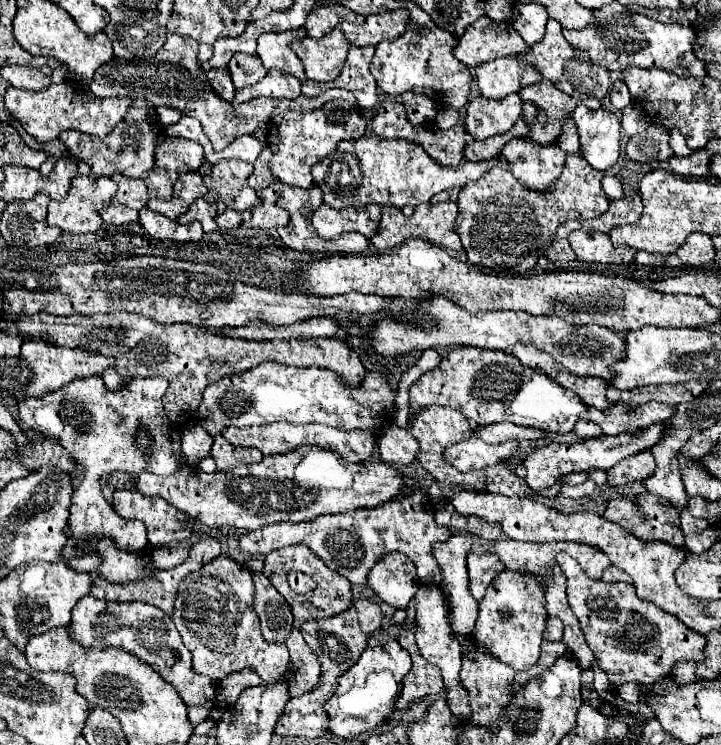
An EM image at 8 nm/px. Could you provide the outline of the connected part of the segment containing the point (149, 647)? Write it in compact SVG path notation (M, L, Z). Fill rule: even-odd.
M85 596L73 608L73 618L71 618L69 628L71 628L71 632L75 632L75 638L85 648L103 650L103 648L115 646L115 648L123 648L129 654L147 662L155 672L159 672L165 678L165 682L169 682L177 688L179 696L185 700L185 704L189 708L189 722L193 726L197 726L209 718L209 714L215 706L215 684L211 678L193 672L191 652L181 642L181 636L173 624L171 616L167 616L159 608L145 604L145 602L123 604L123 602L109 602L109 600Z

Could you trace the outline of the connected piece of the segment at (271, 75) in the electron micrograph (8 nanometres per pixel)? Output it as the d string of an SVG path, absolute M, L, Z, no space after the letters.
M269 70L267 76L261 80L261 84L236 90L232 103L242 104L259 96L295 100L301 96L301 80L297 80L295 76L289 76L285 72Z

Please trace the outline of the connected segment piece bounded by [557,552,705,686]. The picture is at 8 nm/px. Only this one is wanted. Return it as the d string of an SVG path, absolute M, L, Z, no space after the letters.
M565 552L557 554L557 562L567 578L569 606L581 622L585 640L611 684L621 686L631 680L649 684L669 674L679 660L703 660L705 636L687 628L673 614L667 614L655 604L637 598L631 584L607 584L603 580L591 580Z

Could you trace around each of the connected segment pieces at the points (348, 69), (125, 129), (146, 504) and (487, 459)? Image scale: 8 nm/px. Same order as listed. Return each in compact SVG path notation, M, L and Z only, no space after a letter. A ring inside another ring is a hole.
M351 44L343 72L335 78L335 82L327 82L327 84L319 86L315 82L305 80L303 82L303 94L305 96L317 96L329 88L343 88L343 90L353 92L359 108L365 108L365 110L375 108L379 94L377 94L375 78L369 72L373 52L375 52L375 48L359 48L359 46Z
M131 106L129 112L125 114L125 118L113 128L111 134L107 136L91 136L91 134L83 134L83 132L75 132L75 130L67 130L61 132L59 140L65 144L67 152L89 164L93 174L105 174L105 176L113 176L113 174L125 174L131 178L143 178L149 176L155 160L153 160L153 150L155 150L155 136L157 136L157 118L153 108L149 106Z
M115 490L113 508L125 520L141 520L147 526L147 536L149 536L151 546L167 546L167 544L175 544L183 538L189 538L191 530L193 530L193 522L195 522L195 520L191 520L191 516L187 516L185 512L179 512L167 500L141 496L141 492L137 492L137 490Z
M471 438L471 440L463 440L463 442L447 448L445 460L449 464L453 464L459 472L471 472L471 470L481 470L481 468L493 466L501 458L515 456L515 450L519 450L517 442L487 444L479 438Z

